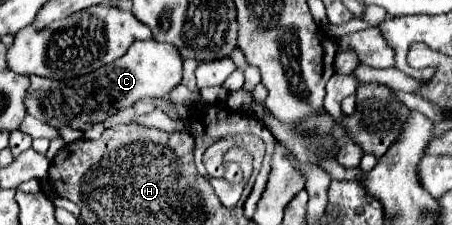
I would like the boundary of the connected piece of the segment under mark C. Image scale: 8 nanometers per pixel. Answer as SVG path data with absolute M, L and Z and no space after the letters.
M144 40L134 42L122 58L108 66L102 66L92 74L68 82L58 82L40 76L30 76L30 80L32 84L26 96L28 114L54 128L70 126L74 130L84 130L84 126L104 122L120 108L130 108L138 100L166 98L170 90L174 90L182 80L182 58L170 44Z

